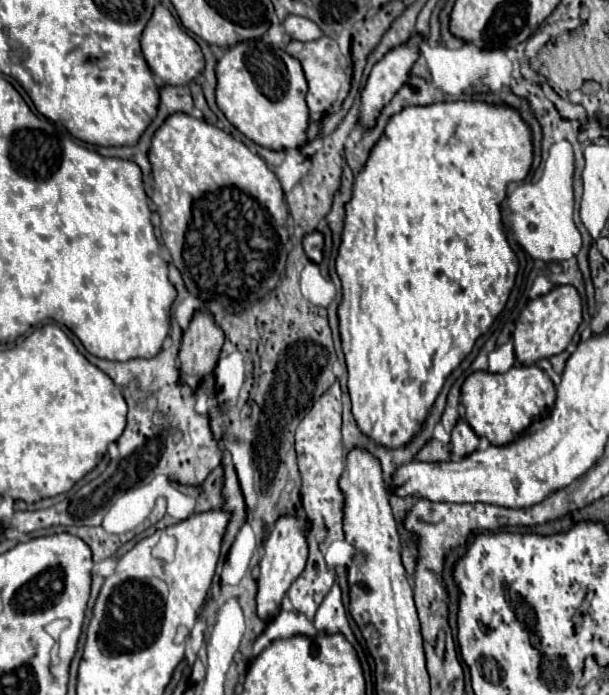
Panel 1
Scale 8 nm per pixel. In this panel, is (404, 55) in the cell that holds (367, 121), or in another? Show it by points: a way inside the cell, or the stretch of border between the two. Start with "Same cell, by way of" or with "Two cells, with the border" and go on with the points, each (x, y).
Same cell, by way of (376, 74)

